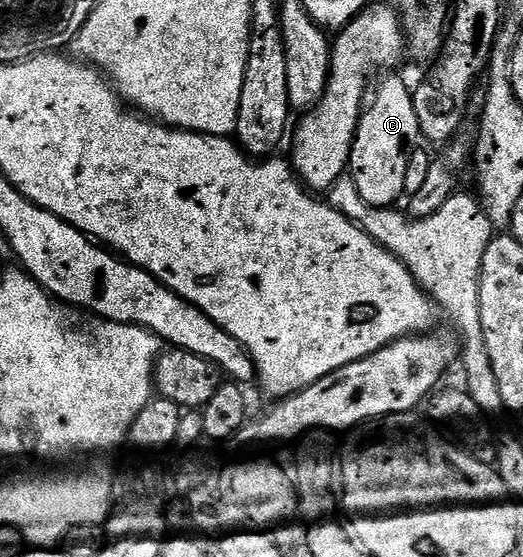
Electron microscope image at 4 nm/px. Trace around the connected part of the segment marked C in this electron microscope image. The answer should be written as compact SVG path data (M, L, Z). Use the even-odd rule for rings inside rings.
M387 74L379 89L370 97L362 110L352 142L349 175L357 186L361 198L369 206L389 208L398 205L399 196L405 193L405 170L409 170L409 158L415 143L420 143L421 133L417 122L417 110L412 89L397 74Z

